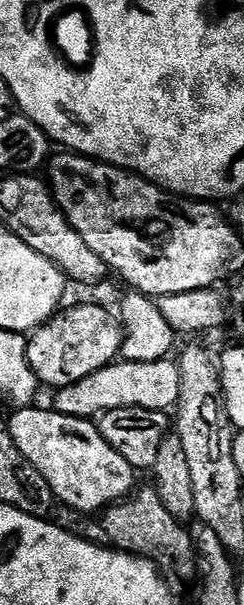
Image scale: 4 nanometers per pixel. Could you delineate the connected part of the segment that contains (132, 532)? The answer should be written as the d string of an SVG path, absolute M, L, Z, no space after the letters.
M139 489L121 502L106 507L100 521L105 532L108 532L108 540L113 549L146 558L167 575L178 573L182 578L193 579L196 574L195 539L182 527L185 525L172 512L168 512L157 489L149 489Z

